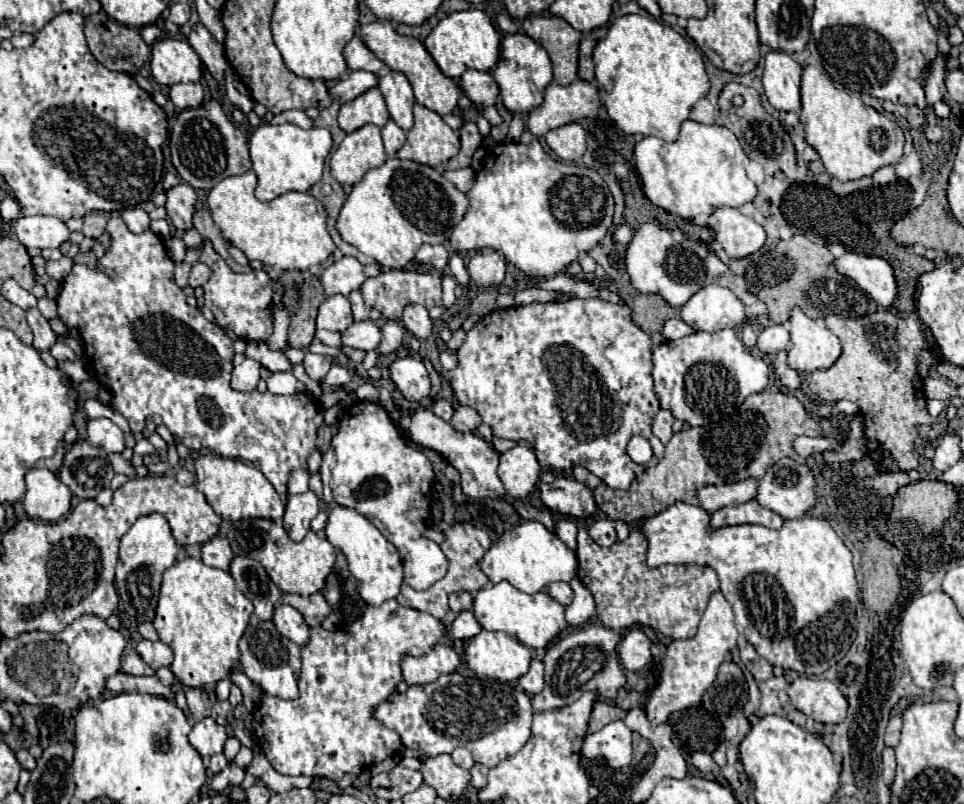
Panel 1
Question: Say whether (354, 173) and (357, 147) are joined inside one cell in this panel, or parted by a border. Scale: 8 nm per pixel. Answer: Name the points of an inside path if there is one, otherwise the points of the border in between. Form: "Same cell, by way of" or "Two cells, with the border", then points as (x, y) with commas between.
Same cell, by way of (353, 159)

